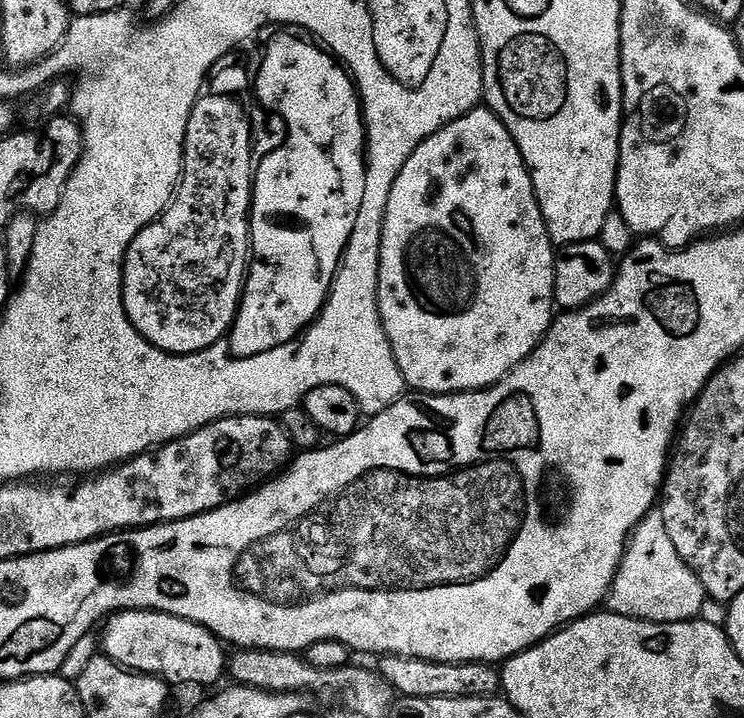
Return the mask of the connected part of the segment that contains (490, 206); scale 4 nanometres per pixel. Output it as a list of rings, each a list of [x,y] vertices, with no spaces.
[[[477,106],[472,112],[450,122],[445,128],[439,128],[433,136],[426,138],[426,142],[422,142],[422,146],[418,146],[418,150],[410,154],[406,166],[402,166],[390,190],[380,239],[380,320],[384,323],[384,332],[388,335],[392,347],[392,359],[398,362],[398,370],[402,370],[405,385],[416,394],[451,396],[458,392],[490,389],[503,376],[509,376],[543,342],[545,334],[552,326],[556,308],[554,274],[557,255],[557,249],[546,230],[542,210],[538,206],[526,162],[510,130],[492,113],[491,108]]]

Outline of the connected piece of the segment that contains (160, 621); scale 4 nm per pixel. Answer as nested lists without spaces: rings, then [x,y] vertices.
[[[133,610],[118,612],[107,617],[103,628],[103,655],[130,672],[138,672],[145,676],[158,676],[172,686],[175,684],[216,684],[223,676],[224,678],[226,676],[225,645],[213,632],[206,630],[201,624],[195,624],[165,612],[137,612]]]

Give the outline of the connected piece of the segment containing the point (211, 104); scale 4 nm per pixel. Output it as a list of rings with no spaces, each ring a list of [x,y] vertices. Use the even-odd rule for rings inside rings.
[[[222,98],[204,100],[192,118],[188,144],[182,148],[182,192],[172,198],[170,210],[159,210],[146,224],[146,230],[142,230],[142,238],[132,246],[130,262],[126,270],[126,310],[128,318],[132,318],[134,326],[140,327],[140,338],[148,342],[154,350],[180,350],[180,354],[190,354],[192,350],[208,348],[214,342],[222,342],[222,326],[232,326],[232,302],[240,294],[242,280],[248,280],[248,260],[252,260],[252,224],[248,212],[252,210],[252,186],[248,184],[248,140],[246,140],[246,124],[240,116],[240,110]]]

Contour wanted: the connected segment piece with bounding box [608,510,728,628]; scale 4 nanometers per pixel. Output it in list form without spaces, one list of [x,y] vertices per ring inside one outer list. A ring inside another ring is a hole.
[[[659,510],[649,512],[648,517],[629,537],[623,561],[620,563],[619,572],[609,592],[608,608],[619,616],[630,617],[633,620],[654,621],[656,624],[673,624],[699,617],[710,622],[710,626],[724,628],[728,622],[728,608],[719,600],[707,599],[707,592],[701,580],[690,570],[688,564],[675,549],[674,542],[666,531],[666,522]]]

